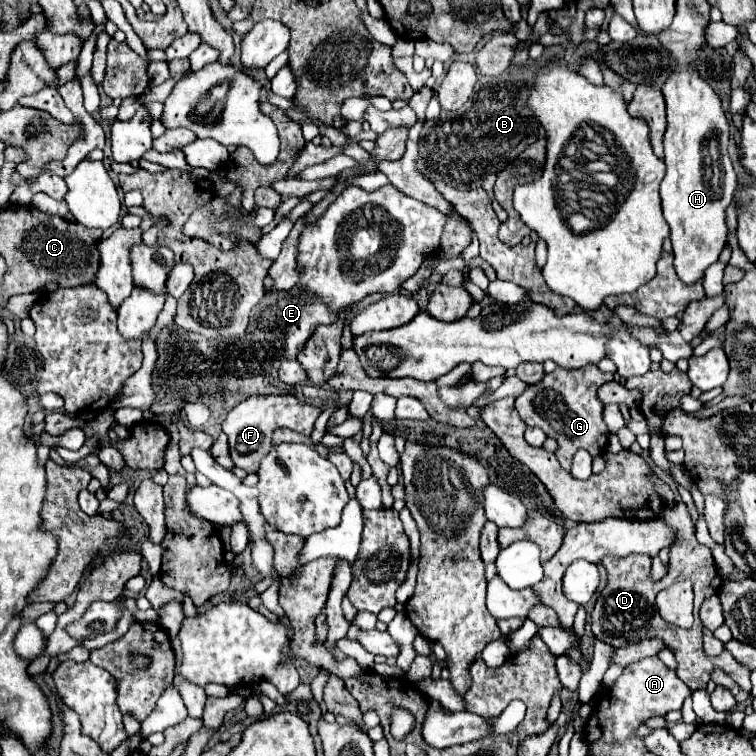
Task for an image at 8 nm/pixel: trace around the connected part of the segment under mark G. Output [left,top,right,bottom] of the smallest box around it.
[516,364,614,458]

